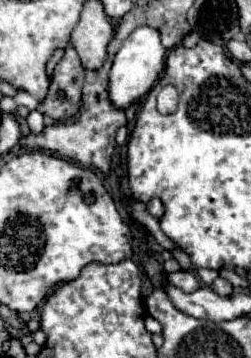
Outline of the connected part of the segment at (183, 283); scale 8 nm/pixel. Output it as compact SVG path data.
M184 270L168 274L168 280L170 280L176 288L180 288L180 290L184 290L184 292L196 292L196 290L202 286L200 280L198 280L198 276L196 276L194 272L184 272Z

